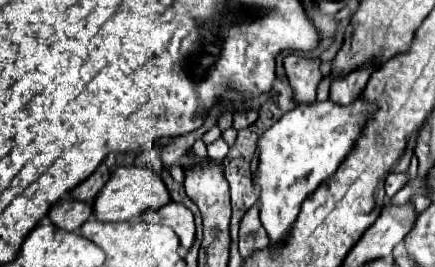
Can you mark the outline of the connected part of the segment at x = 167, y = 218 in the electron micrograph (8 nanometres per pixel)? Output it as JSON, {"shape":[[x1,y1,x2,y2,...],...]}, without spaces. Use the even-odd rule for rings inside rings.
{"shape":[[169,202,163,208,145,212,143,220,151,222,151,224,161,224,161,226,173,228,185,250,189,250,195,242,195,220,193,220,191,210,185,208,183,204]]}

